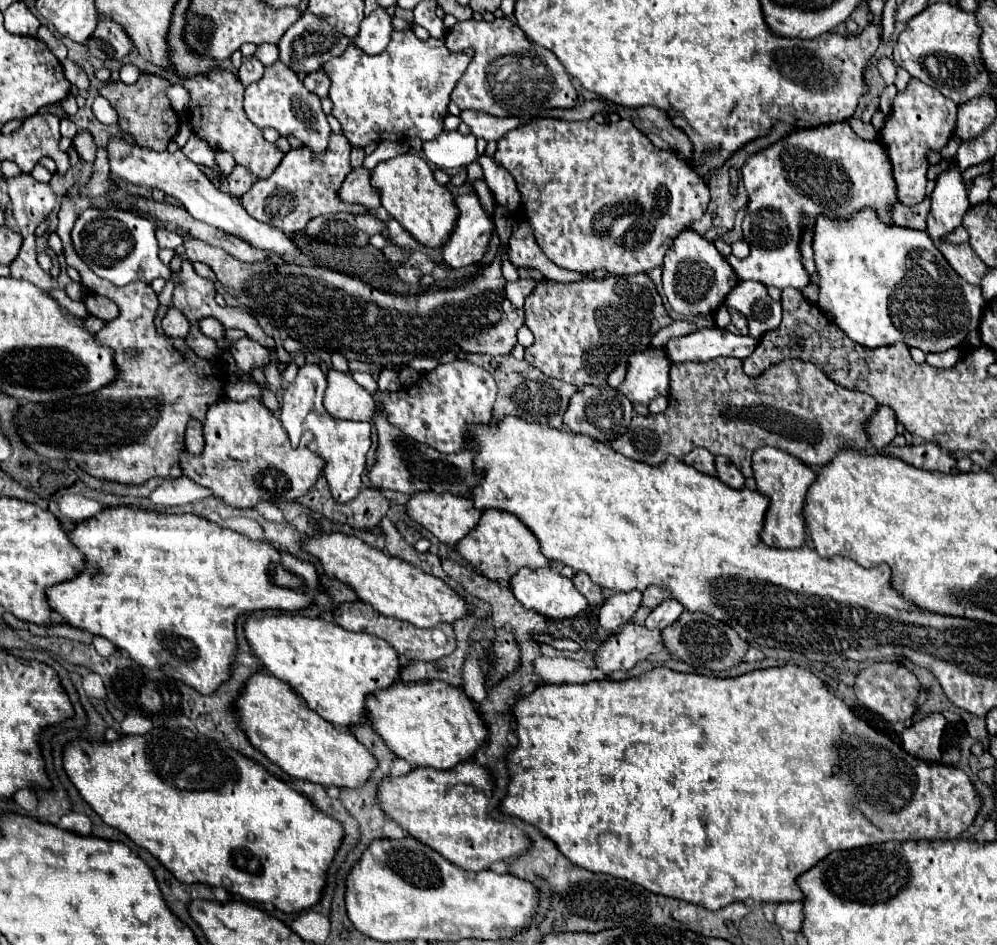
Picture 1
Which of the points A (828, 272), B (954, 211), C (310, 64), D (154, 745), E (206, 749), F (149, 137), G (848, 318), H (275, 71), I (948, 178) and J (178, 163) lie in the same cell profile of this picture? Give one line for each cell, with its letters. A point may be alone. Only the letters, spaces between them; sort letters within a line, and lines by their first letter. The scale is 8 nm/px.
A G
B I
C
D E
F
H
J

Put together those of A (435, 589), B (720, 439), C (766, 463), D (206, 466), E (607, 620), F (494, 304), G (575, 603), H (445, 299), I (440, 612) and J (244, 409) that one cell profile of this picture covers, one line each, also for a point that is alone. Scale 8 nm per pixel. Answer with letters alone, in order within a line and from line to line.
A I
B
C
D J
E
F H
G

